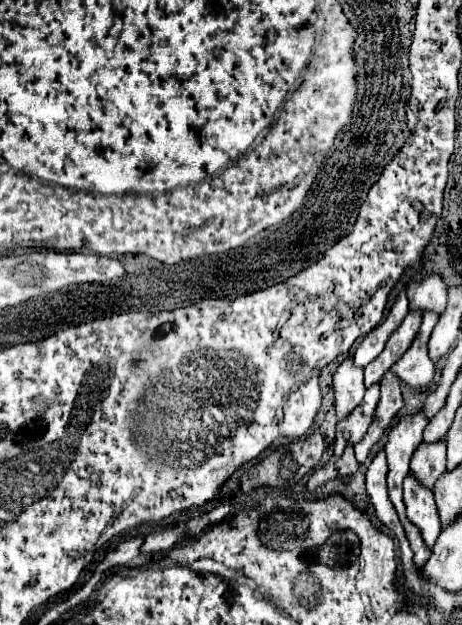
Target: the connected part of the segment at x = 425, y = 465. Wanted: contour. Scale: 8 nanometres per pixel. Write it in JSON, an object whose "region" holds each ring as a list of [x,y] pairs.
{"region":[[[420,444],[412,456],[410,472],[424,488],[434,490],[436,480],[446,472],[446,444]]]}

